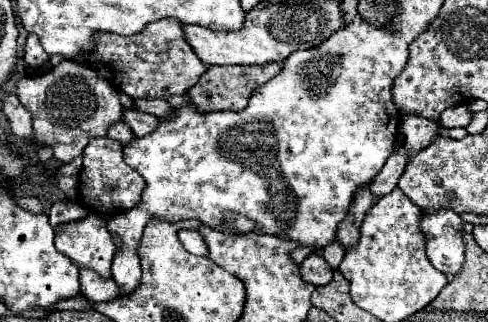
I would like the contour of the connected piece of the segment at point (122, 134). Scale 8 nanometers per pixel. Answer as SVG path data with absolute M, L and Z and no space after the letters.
M120 121L118 125L112 125L110 127L110 135L108 137L114 139L114 141L120 141L122 147L124 147L124 145L128 145L134 139L134 133L132 133L130 125L126 125L124 121Z

